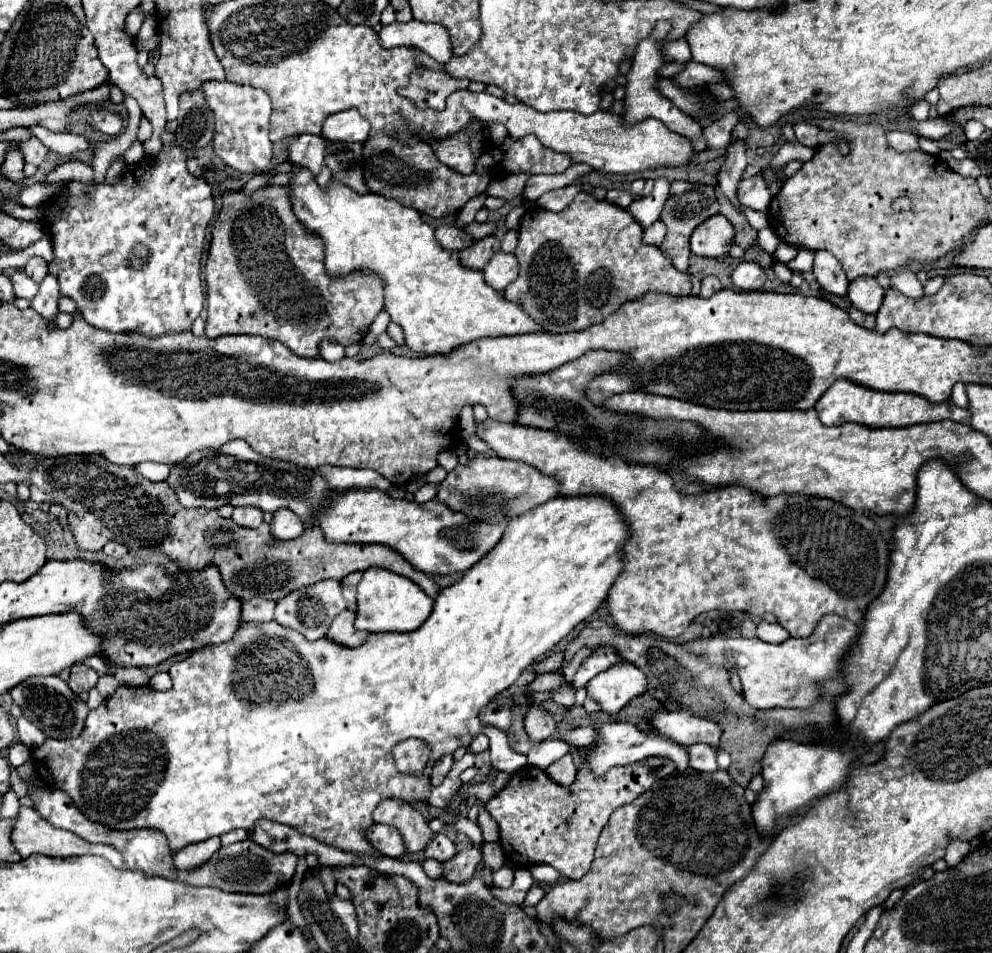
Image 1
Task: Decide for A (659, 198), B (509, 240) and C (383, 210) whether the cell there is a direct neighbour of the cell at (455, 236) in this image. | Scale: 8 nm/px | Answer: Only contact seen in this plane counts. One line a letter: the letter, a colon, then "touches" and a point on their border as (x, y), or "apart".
A: apart
B: apart
C: touches (442, 244)

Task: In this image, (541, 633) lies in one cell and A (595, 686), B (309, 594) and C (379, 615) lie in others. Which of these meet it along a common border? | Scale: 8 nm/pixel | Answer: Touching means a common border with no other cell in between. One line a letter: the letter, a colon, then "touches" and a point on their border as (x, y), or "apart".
A: apart
B: touches (297, 631)
C: touches (410, 630)

